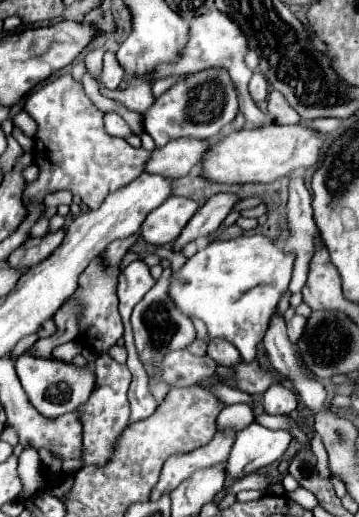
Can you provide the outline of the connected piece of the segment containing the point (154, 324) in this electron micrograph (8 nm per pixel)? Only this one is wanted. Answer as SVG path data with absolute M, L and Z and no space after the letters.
M164 268L162 277L156 281L156 285L144 295L144 299L132 311L132 331L134 331L136 351L138 351L140 361L150 363L152 369L154 369L154 375L148 381L148 387L150 387L150 393L154 395L154 399L158 403L162 403L166 393L170 391L170 385L166 385L166 381L162 381L162 377L160 377L158 365L162 363L166 353L170 353L172 349L184 349L196 337L192 321L186 319L184 315L180 315L180 311L174 307L172 299L168 299L168 281L170 281L171 275L171 268Z

